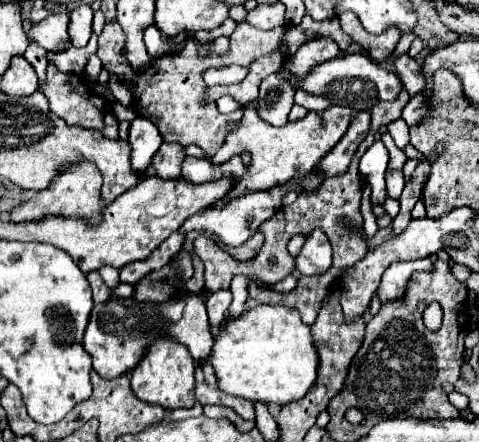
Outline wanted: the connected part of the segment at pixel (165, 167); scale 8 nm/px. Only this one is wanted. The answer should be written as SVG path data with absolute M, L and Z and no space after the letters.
M163 142L161 148L155 152L151 166L155 174L161 178L179 178L183 160L185 160L185 146Z

